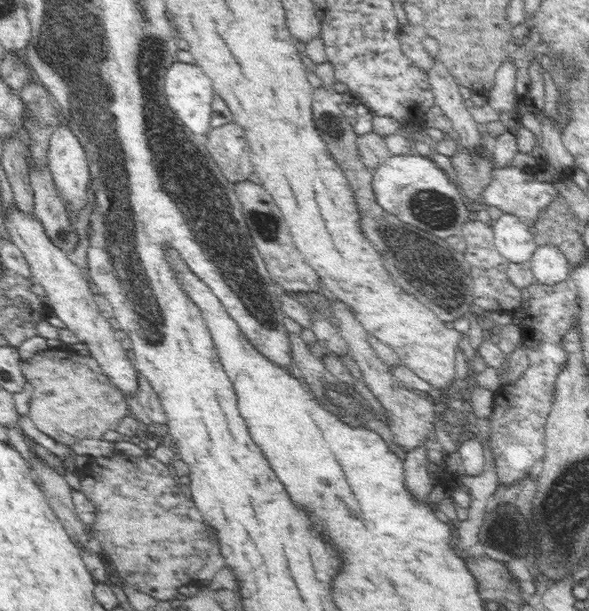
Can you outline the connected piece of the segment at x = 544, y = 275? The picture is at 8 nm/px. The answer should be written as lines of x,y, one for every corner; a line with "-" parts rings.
556,245
537,246
528,264
534,274
534,279
541,284
554,285
570,279
570,264

